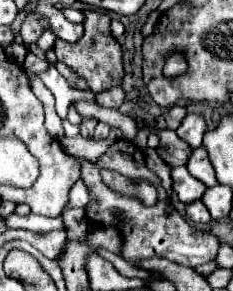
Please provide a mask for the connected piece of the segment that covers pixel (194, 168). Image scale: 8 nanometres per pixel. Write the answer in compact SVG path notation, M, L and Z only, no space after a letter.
M203 146L195 148L193 150L193 156L189 158L189 164L187 164L189 172L201 180L205 186L215 186L217 184L217 178L215 178L215 170L207 158L207 150L203 150Z

